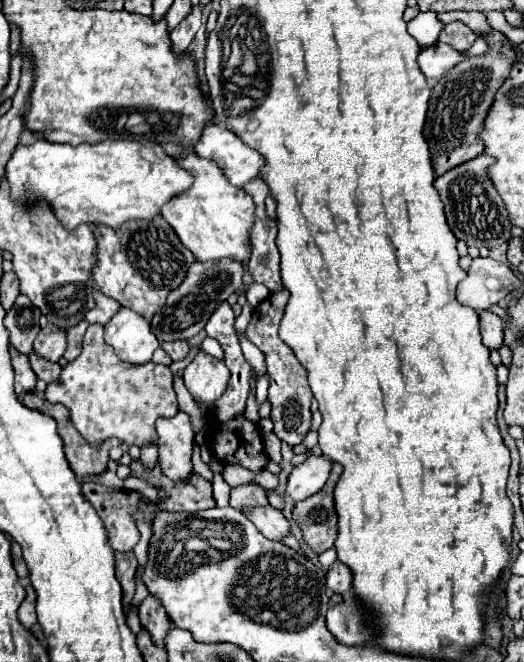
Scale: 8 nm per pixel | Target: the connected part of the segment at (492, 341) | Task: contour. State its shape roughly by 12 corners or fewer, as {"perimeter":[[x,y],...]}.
{"perimeter":[[482,310],[480,328],[484,344],[502,346],[502,318],[490,310]]}

